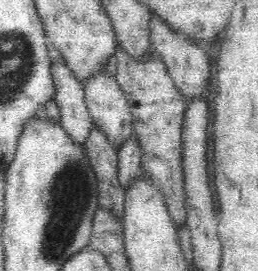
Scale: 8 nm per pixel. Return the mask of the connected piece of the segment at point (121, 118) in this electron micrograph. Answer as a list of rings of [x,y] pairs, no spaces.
[[[105,71],[82,86],[93,127],[101,132],[105,140],[109,140],[113,148],[119,149],[132,139],[134,125],[131,108],[118,81]]]

